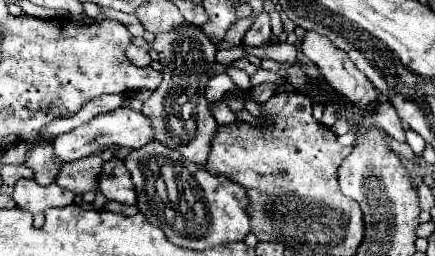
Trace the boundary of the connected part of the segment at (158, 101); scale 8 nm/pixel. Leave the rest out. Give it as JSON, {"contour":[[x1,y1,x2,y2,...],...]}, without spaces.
{"contour":[[186,23,172,33,158,33,152,47,158,51,158,61,164,67,164,81,152,97,144,101,142,113,152,121,156,141,170,149,178,149,192,163,204,165,210,155,212,137,218,131,218,125,208,111,208,101,204,99,204,89,216,63,216,45,200,31,200,27]]}

